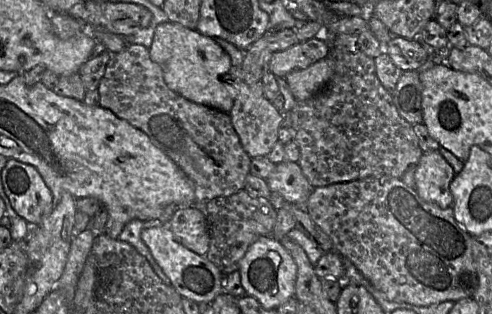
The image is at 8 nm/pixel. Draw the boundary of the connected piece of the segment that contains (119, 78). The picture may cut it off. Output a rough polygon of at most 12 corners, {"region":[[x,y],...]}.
{"region":[[142,44],[113,53],[99,105],[145,133],[200,202],[244,189],[229,114],[166,85]]}

